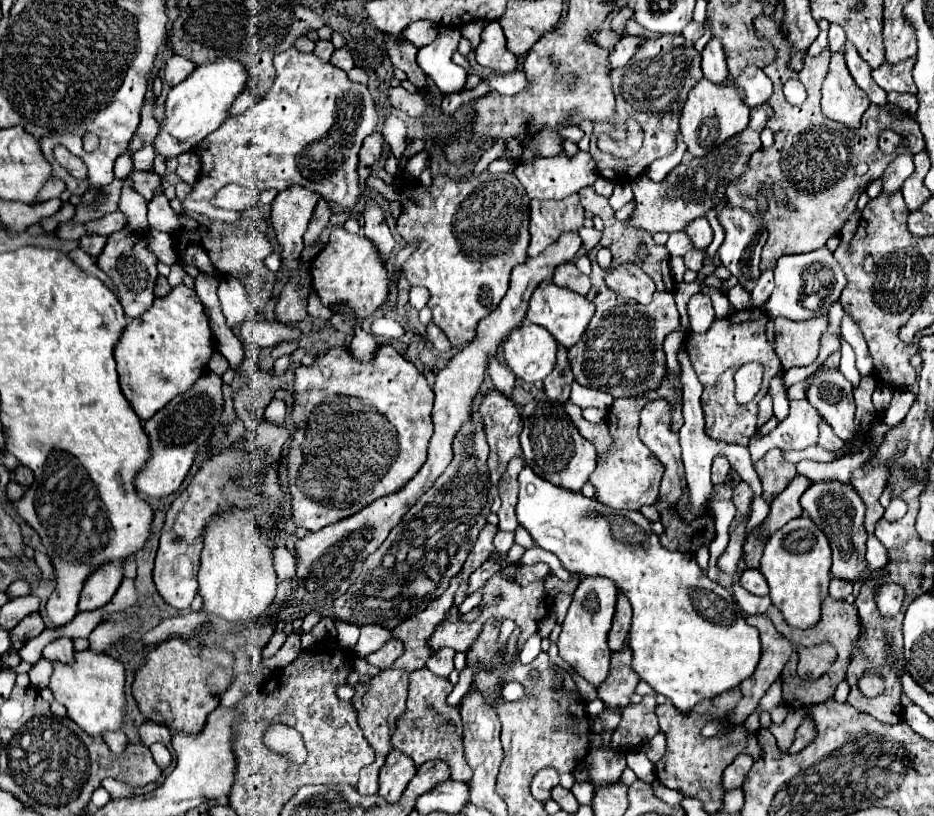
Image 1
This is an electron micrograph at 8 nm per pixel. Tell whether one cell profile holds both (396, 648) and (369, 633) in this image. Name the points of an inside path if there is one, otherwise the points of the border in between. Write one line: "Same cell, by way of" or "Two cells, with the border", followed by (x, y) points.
Two cells, with the border (363, 661), (365, 657), (368, 656), (368, 654), (378, 651), (386, 642), (388, 642), (388, 640), (391, 640), (393, 637)

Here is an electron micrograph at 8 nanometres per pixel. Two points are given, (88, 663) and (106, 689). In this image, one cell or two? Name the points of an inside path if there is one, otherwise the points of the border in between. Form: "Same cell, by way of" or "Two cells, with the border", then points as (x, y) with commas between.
Same cell, by way of (86, 683)

